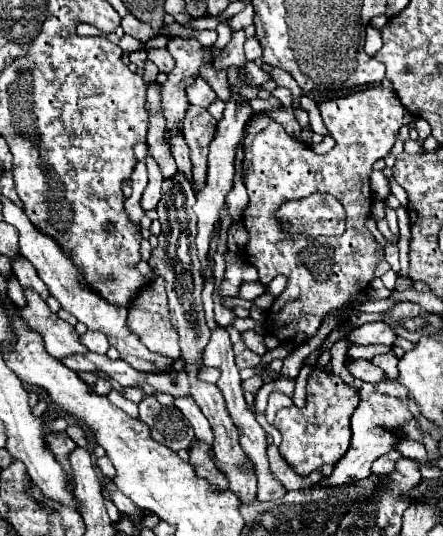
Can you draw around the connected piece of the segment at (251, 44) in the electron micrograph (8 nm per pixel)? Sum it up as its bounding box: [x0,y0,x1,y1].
[244,35,262,61]

